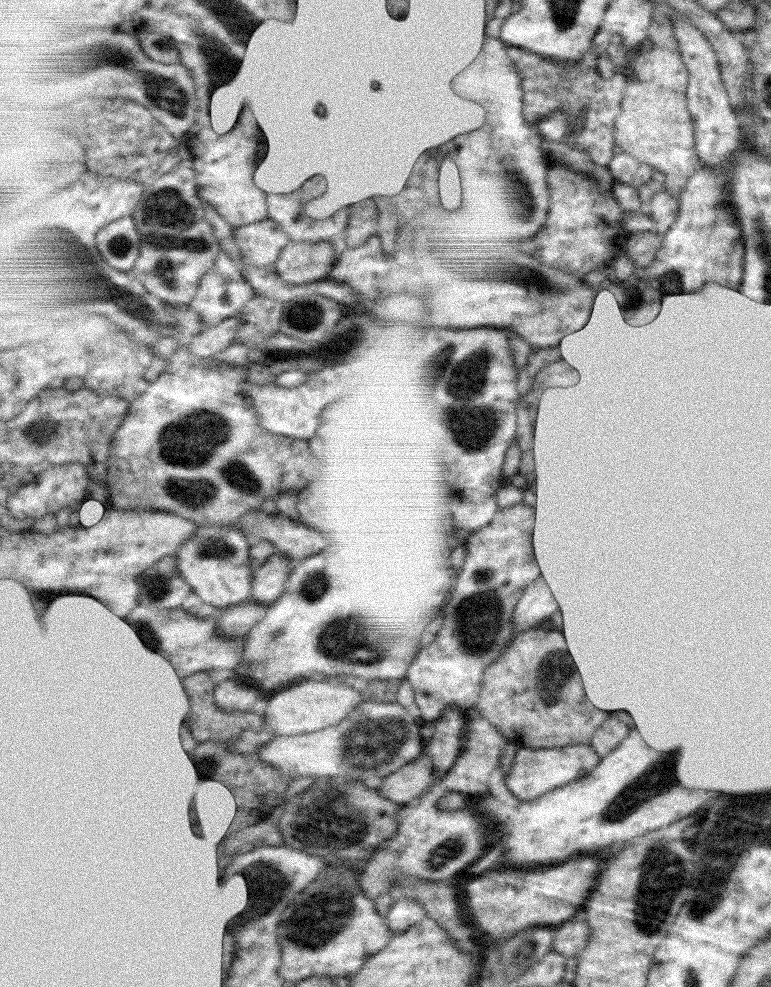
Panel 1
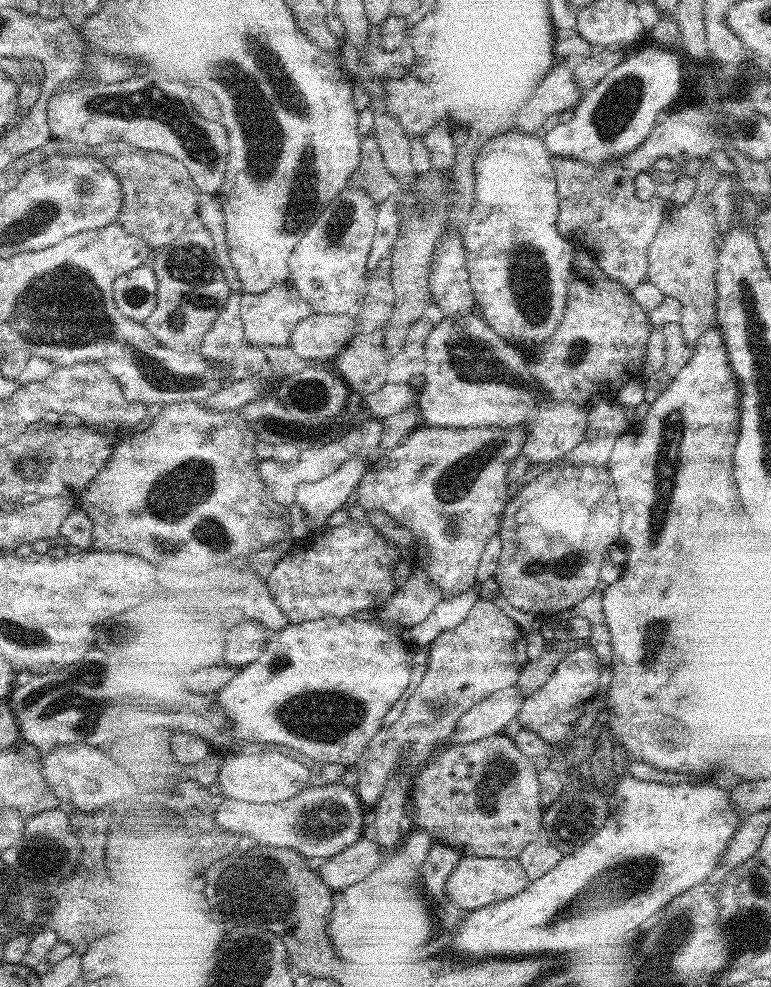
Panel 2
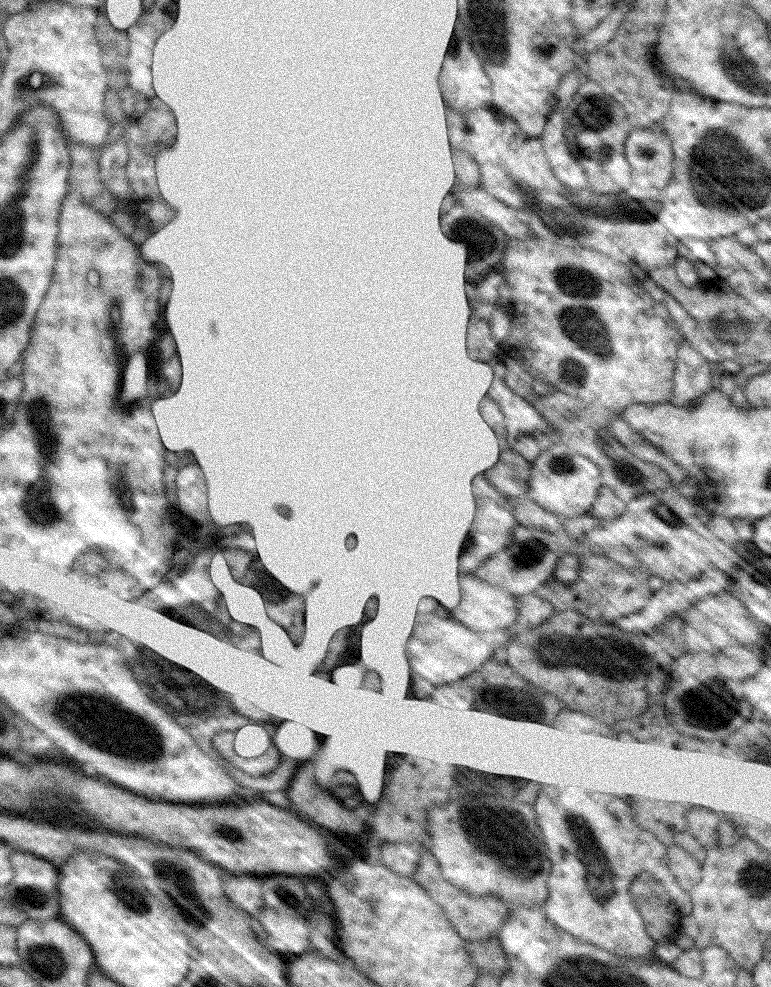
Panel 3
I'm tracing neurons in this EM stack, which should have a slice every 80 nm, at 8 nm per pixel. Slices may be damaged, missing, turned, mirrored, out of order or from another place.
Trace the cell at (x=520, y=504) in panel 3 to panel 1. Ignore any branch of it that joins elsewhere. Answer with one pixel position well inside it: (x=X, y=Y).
(x=236, y=621)

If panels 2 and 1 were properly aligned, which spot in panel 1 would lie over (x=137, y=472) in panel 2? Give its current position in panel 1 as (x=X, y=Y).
(x=148, y=422)

